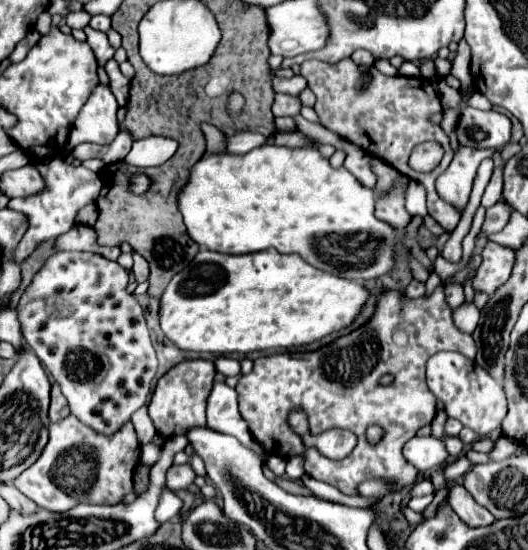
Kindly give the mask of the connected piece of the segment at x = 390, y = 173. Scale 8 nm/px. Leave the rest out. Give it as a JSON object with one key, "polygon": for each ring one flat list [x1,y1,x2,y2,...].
{"polygon":[[373,160,373,170,377,174,377,194,379,192,387,192,387,188,391,186,391,180,395,180,395,176,399,176,399,172,395,172,395,168,389,168,383,160]]}

